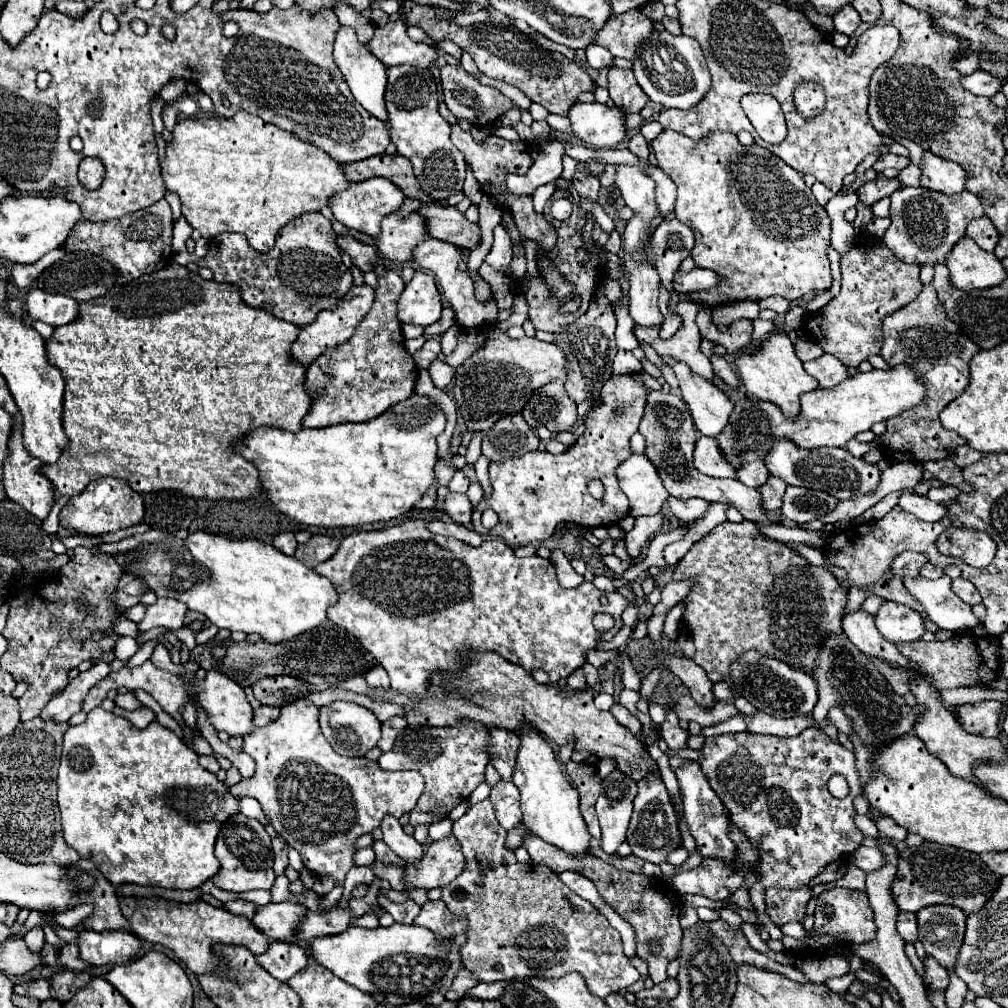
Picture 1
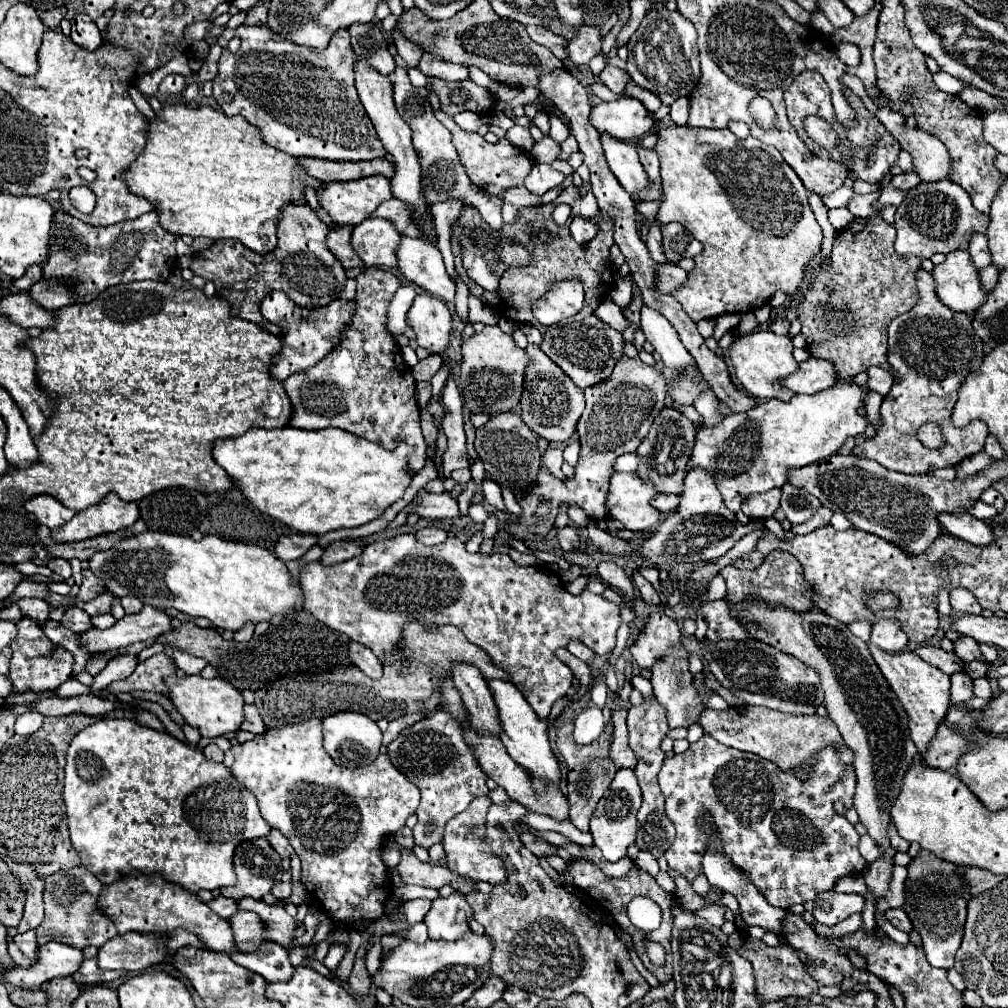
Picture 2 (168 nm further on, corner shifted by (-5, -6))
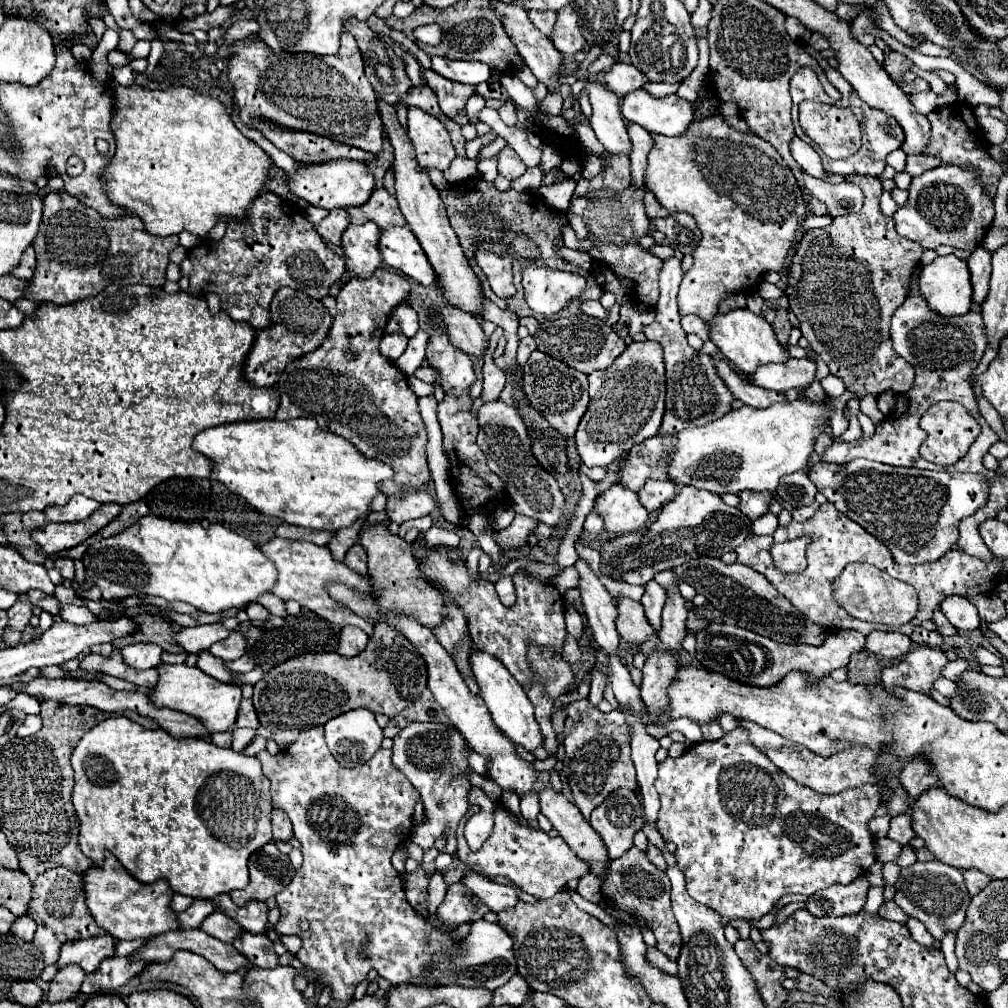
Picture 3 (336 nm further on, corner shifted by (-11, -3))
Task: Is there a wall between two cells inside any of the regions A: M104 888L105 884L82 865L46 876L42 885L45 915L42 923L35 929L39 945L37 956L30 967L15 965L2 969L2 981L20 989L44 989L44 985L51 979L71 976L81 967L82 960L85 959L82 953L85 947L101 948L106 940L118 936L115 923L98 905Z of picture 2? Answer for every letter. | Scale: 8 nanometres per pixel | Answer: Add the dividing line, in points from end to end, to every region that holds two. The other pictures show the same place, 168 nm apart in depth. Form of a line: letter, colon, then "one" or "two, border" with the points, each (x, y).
A: two, border (39, 946), (44, 942), (57, 940), (78, 947), (81, 950)

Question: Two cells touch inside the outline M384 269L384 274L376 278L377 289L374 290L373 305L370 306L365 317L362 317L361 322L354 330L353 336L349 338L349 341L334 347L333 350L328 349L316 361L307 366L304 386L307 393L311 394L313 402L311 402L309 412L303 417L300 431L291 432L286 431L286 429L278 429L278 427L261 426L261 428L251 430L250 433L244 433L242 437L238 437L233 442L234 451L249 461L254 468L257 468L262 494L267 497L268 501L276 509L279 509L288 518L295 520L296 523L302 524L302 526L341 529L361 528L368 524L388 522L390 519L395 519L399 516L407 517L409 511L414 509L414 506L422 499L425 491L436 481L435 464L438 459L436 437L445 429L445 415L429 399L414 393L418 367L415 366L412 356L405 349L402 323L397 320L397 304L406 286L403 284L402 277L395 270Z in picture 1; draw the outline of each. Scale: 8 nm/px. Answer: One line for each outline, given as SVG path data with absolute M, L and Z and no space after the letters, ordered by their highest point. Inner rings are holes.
M384 268L385 272L383 275L379 275L377 279L377 289L374 290L374 301L373 305L370 306L365 317L362 317L361 322L355 328L353 336L349 338L349 341L346 341L342 345L338 345L332 349L321 354L316 361L313 361L311 365L308 365L304 377L304 386L307 393L311 394L313 402L311 402L309 412L306 413L305 417L302 420L302 428L323 428L330 427L332 425L338 425L340 423L365 423L366 421L372 421L376 417L380 417L382 413L388 411L392 408L392 405L396 405L401 401L405 402L409 397L414 395L415 382L417 381L418 376L418 367L415 366L412 356L405 349L403 332L402 332L402 323L397 320L397 304L401 293L405 289L405 284L403 284L402 277L396 273L395 270Z
M414 393L405 402L401 401L392 408L382 413L380 417L366 421L365 423L340 423L330 427L323 428L301 428L300 431L291 432L286 429L278 429L278 427L265 427L253 429L250 433L244 433L242 437L238 437L233 442L233 449L241 455L250 464L257 468L258 481L268 501L271 502L276 509L288 518L295 520L302 526L317 526L322 528L341 528L348 529L352 527L361 528L368 524L377 524L378 522L388 522L399 516L407 517L409 511L422 499L425 491L427 491L435 479L435 464L438 459L438 447L436 445L436 437L445 429L445 415L439 411L437 406L433 405L426 397L421 397Z

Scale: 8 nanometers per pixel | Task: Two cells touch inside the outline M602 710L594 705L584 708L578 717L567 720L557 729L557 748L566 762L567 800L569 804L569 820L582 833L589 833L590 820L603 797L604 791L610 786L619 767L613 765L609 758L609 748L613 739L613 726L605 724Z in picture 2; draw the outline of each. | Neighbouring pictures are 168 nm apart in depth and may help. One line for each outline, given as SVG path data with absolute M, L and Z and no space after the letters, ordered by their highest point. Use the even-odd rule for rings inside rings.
M589 705L573 719L572 739L576 745L584 747L598 740L606 726L602 714L598 707Z
M567 720L557 729L557 748L561 757L566 762L567 772L565 782L567 783L567 800L569 804L569 820L582 833L589 833L590 820L597 807L598 801L603 797L604 791L610 786L619 767L613 765L609 758L609 748L613 739L613 726L606 725L604 732L598 740L590 745L580 747L572 739L573 720Z

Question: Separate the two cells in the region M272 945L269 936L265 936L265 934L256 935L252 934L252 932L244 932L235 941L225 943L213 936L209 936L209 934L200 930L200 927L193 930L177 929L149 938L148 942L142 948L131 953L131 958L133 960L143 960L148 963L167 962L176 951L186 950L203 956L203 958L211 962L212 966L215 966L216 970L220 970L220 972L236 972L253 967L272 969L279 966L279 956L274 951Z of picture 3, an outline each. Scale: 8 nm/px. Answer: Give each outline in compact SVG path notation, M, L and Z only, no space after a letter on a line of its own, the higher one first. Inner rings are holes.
M200 927L193 930L171 930L164 934L159 934L159 936L151 937L142 948L131 953L131 958L133 960L143 960L148 963L167 962L167 960L172 958L172 955L175 954L176 951L180 950L186 950L203 956L203 958L206 958L208 962L211 962L212 966L215 966L216 970L220 970L220 972L236 972L238 970L253 968L253 965L245 959L244 955L241 955L240 952L234 948L234 945L221 942L213 936L209 936L209 934L200 930Z
M244 932L239 938L231 942L234 948L241 955L245 956L245 959L260 969L272 969L279 966L279 956L274 951L272 941L269 940L269 936L265 934L252 934L252 932Z

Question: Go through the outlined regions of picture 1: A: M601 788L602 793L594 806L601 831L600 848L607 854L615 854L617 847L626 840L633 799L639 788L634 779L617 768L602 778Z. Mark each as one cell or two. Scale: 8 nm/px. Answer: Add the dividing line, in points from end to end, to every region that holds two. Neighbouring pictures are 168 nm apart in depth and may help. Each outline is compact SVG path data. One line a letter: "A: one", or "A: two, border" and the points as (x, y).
A: one

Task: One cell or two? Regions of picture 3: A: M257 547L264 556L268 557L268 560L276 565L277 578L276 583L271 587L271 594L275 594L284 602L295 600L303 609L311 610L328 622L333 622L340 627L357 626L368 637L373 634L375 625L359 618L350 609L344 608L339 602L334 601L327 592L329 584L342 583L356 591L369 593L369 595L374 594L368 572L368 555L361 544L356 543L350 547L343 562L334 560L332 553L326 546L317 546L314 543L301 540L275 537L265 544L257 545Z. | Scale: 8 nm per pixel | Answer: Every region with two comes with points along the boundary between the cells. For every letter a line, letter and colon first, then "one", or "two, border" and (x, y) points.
A: two, border (342, 563), (362, 575), (368, 575)

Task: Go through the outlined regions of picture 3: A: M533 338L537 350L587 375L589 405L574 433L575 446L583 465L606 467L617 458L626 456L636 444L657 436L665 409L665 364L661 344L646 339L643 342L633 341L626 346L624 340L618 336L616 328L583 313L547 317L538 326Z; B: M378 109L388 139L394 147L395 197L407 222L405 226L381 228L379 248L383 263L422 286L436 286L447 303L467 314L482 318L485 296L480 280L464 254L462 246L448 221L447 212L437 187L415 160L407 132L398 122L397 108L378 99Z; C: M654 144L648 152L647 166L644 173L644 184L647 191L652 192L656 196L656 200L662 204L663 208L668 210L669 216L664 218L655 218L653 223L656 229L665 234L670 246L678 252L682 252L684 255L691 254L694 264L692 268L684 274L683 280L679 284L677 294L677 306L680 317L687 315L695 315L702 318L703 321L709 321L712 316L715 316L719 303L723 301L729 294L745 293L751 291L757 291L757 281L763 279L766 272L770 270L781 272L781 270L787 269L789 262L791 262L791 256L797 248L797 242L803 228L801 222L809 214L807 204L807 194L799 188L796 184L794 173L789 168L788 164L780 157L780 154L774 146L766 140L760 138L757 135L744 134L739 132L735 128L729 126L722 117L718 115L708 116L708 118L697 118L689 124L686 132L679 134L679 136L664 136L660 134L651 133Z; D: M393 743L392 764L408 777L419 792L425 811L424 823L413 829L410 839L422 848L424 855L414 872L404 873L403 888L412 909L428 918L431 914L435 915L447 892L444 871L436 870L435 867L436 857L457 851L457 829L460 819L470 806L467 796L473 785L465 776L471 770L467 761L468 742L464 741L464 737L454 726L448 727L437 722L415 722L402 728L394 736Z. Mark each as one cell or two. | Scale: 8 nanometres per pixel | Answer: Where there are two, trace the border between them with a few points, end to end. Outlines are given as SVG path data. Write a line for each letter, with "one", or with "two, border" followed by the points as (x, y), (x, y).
A: two, border (626, 346), (606, 367), (593, 370), (587, 375)
B: two, border (407, 224), (431, 265), (435, 274), (435, 285)
C: two, border (669, 214), (675, 211), (685, 211), (695, 219), (701, 236), (692, 254)
D: two, border (435, 869), (429, 878), (427, 888), (427, 909), (430, 914)

